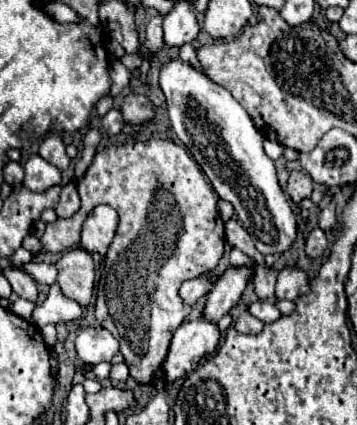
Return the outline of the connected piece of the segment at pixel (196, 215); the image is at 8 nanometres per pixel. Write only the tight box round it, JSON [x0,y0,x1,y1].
[39,140,225,384]

